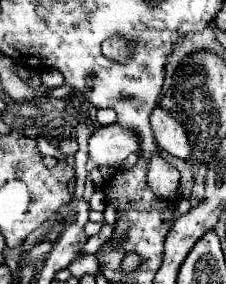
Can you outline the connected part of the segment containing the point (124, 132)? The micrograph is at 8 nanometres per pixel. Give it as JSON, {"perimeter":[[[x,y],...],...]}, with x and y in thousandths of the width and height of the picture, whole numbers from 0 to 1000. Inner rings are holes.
{"perimeter":[[[535,437],[456,444],[394,486],[394,549],[429,585],[527,585],[571,542],[624,535],[624,486]]]}

